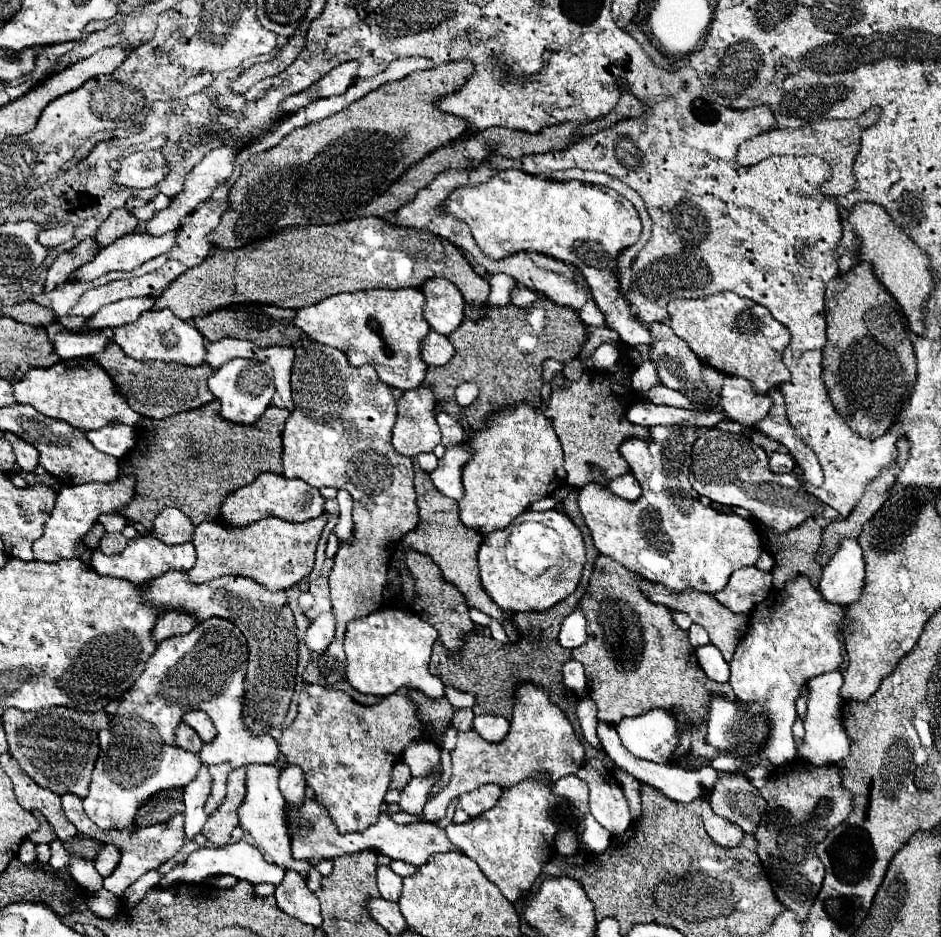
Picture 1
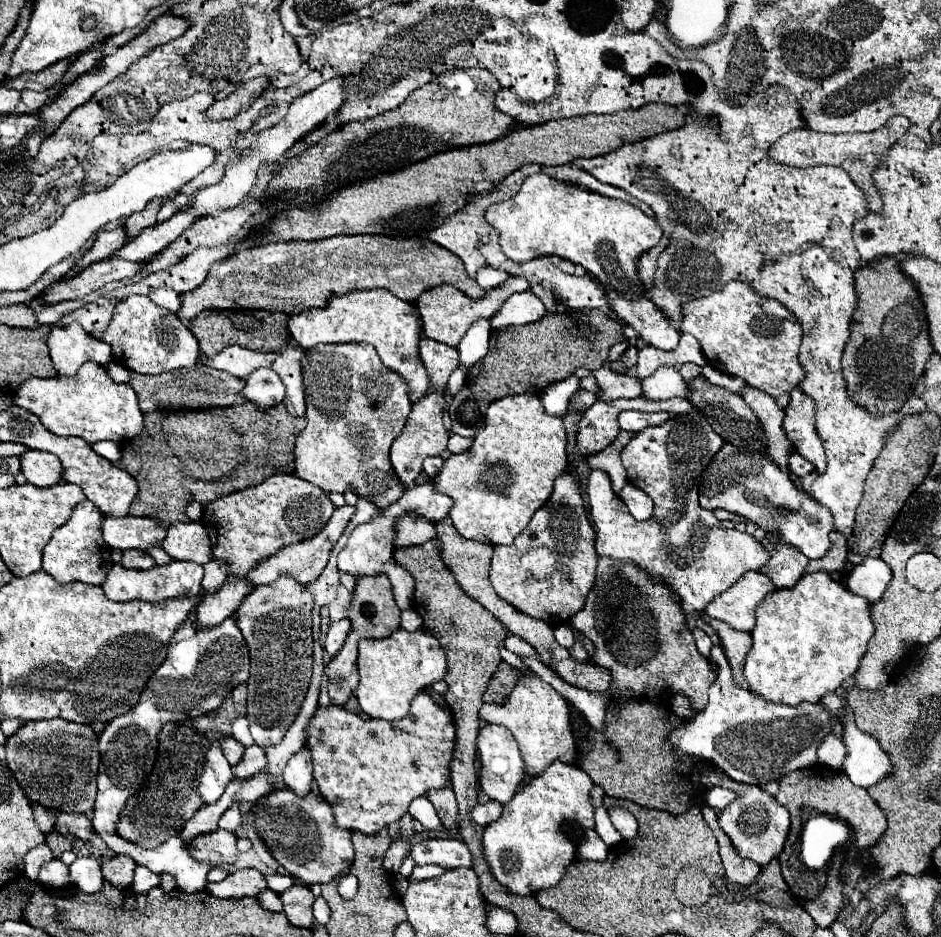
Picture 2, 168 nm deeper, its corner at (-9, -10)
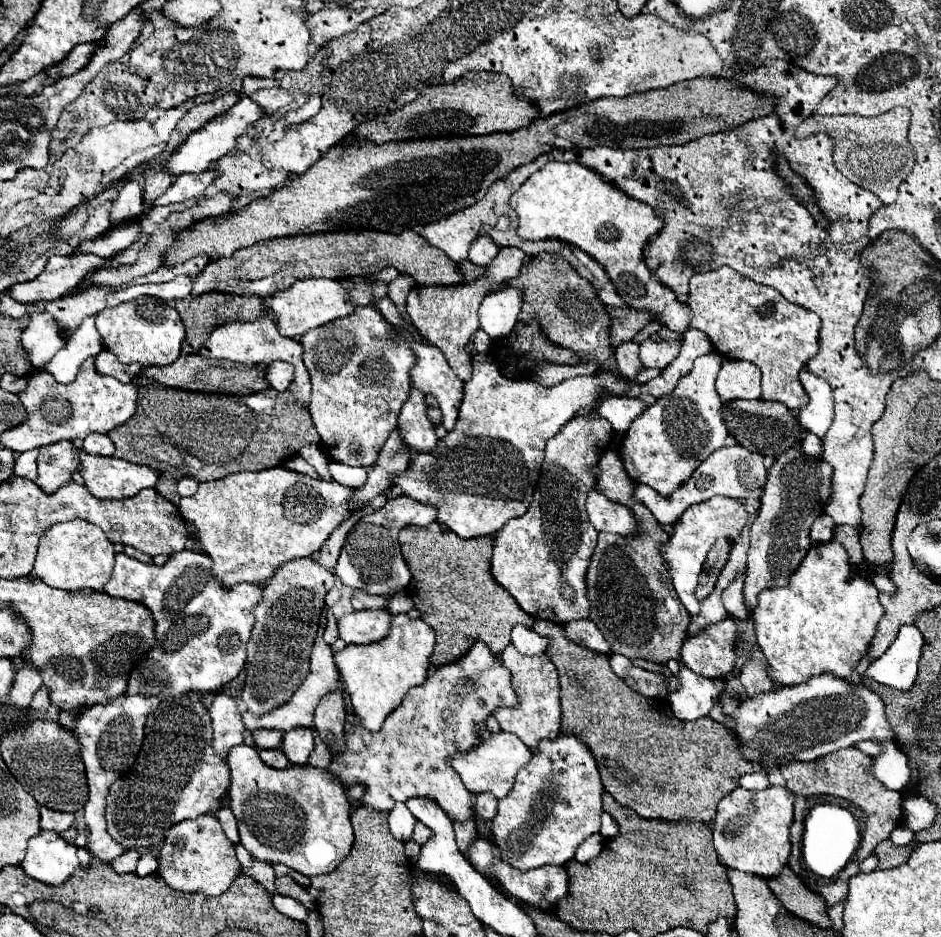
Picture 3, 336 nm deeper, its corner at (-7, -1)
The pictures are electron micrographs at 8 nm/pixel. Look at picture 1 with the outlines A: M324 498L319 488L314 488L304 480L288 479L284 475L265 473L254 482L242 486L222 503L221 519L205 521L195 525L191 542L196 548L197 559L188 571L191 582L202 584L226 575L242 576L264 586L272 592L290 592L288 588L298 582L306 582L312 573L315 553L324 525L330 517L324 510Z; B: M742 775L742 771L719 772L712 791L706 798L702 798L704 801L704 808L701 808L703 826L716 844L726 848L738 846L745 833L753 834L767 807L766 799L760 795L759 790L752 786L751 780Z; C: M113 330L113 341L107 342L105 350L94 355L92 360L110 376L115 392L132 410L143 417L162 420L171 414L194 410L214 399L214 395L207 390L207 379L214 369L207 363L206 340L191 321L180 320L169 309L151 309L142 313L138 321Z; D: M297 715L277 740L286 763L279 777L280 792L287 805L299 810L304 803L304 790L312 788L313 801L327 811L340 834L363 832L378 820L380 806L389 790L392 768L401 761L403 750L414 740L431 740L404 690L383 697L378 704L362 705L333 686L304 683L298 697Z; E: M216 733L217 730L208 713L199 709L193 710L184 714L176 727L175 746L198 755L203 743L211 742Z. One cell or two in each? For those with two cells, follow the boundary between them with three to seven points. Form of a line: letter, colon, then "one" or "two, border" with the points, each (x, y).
A: two, border (324, 513), (301, 522), (265, 516), (257, 521), (230, 528), (220, 520)
B: two, border (705, 798), (709, 801), (711, 809), (716, 814), (733, 822), (745, 832)
C: two, border (113, 340), (127, 355), (139, 360), (174, 361), (181, 365), (190, 366), (206, 363)
D: two, border (286, 764), (292, 763), (302, 770), (306, 786)
E: two, border (180, 721), (187, 723), (203, 742)

